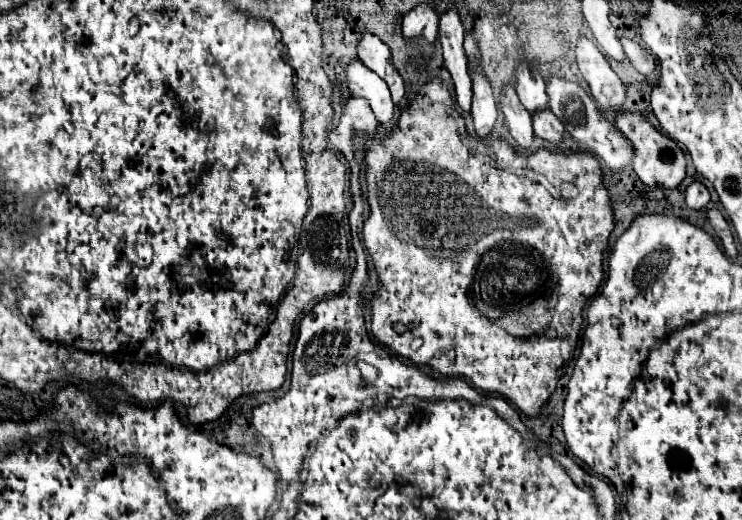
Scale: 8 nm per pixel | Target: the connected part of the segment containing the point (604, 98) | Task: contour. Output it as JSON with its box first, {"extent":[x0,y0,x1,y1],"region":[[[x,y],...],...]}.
{"extent":[576,37,624,109],"region":[[[586,37],[578,41],[576,61],[582,77],[590,85],[590,93],[600,105],[600,109],[622,109],[624,107],[624,83],[612,71],[608,59],[600,53],[600,49]]]}

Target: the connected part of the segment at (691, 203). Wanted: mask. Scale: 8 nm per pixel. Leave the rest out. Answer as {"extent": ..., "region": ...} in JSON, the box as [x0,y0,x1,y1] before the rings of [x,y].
{"extent":[686,181,710,209],"region":[[[694,181],[688,185],[686,189],[686,205],[690,209],[704,209],[710,201],[710,193],[708,189],[700,183],[700,181]]]}

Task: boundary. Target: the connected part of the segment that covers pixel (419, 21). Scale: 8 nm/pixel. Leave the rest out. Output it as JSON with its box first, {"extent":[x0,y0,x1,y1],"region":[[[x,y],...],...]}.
{"extent":[404,5,438,43],"region":[[[416,5],[404,15],[404,37],[434,43],[438,35],[438,13],[430,5]]]}

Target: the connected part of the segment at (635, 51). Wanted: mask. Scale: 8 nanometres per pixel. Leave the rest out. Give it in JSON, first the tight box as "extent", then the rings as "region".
{"extent":[620,37,656,75],"region":[[[622,37],[620,43],[622,43],[622,47],[624,47],[626,57],[628,57],[630,63],[636,67],[636,71],[640,71],[642,75],[650,75],[650,73],[654,71],[654,67],[656,67],[654,57],[652,57],[640,43],[636,43],[636,41],[632,41],[632,39],[626,39],[626,37]]]}

